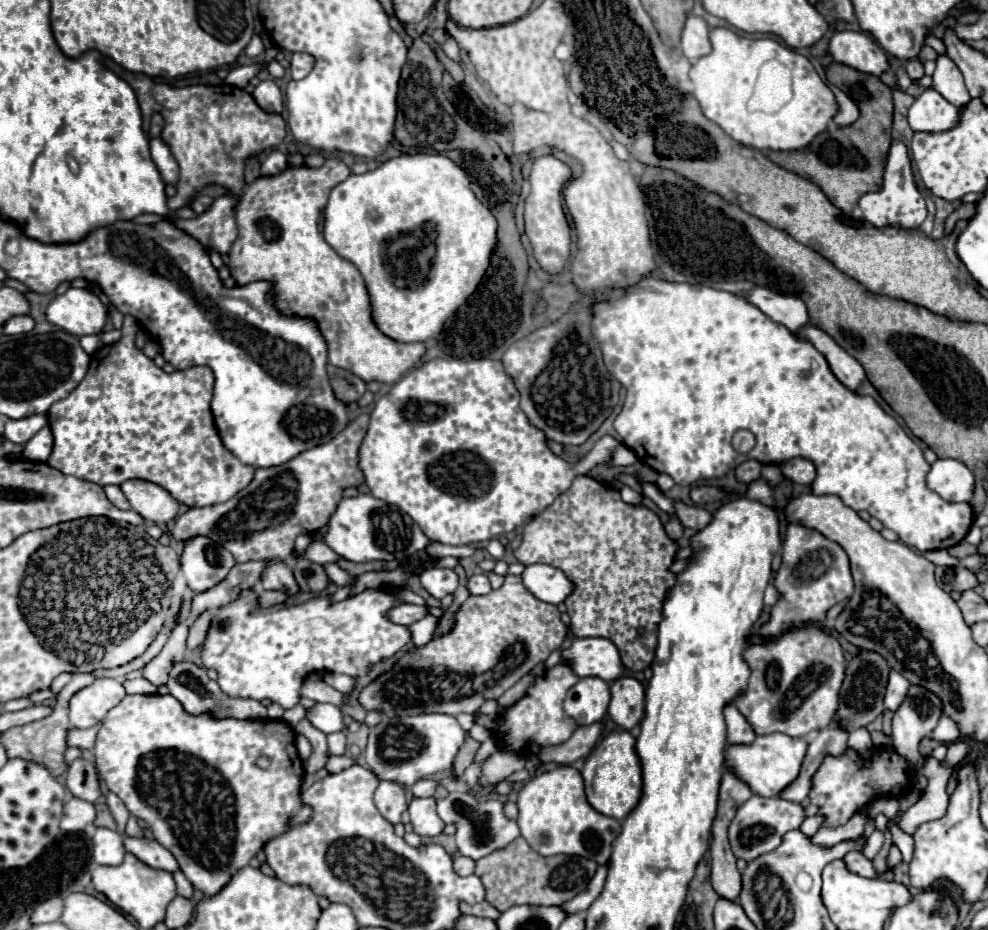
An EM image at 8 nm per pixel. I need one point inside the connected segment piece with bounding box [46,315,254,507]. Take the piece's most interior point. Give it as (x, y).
(127, 419)

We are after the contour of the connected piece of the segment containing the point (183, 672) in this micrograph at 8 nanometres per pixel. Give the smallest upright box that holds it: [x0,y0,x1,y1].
[168,661,266,719]

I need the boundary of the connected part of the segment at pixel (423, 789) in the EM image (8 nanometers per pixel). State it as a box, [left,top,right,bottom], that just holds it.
[412,779,440,797]

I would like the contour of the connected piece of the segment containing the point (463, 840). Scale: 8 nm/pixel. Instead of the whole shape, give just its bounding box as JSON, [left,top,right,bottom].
[438,793,520,861]

